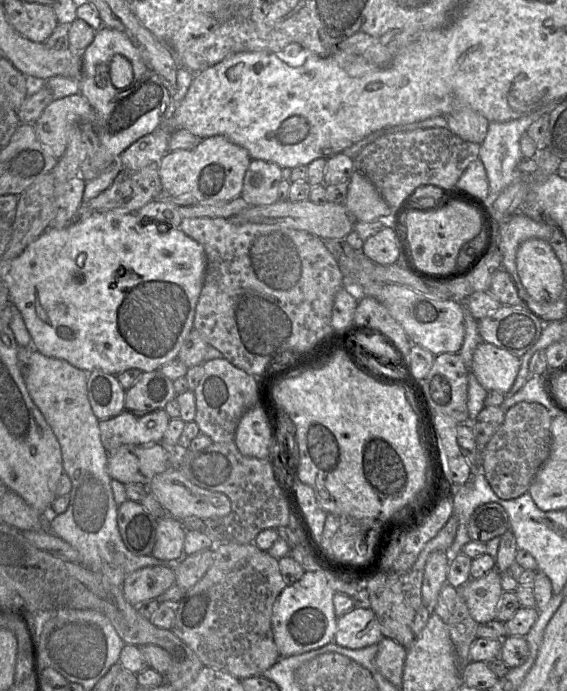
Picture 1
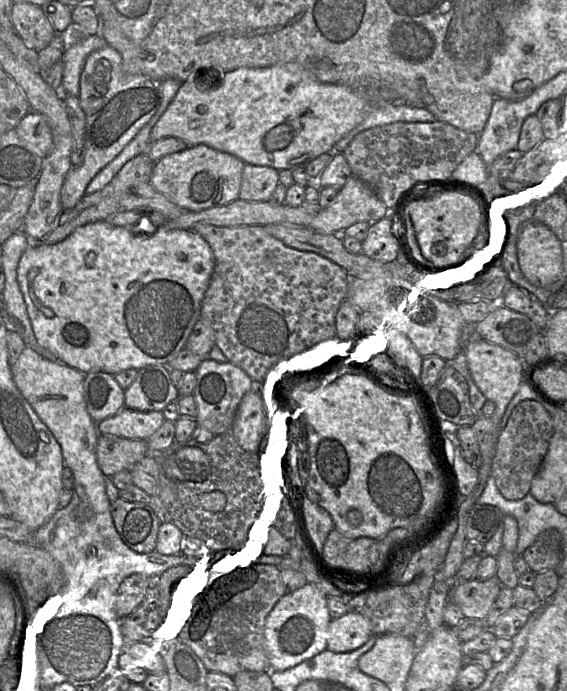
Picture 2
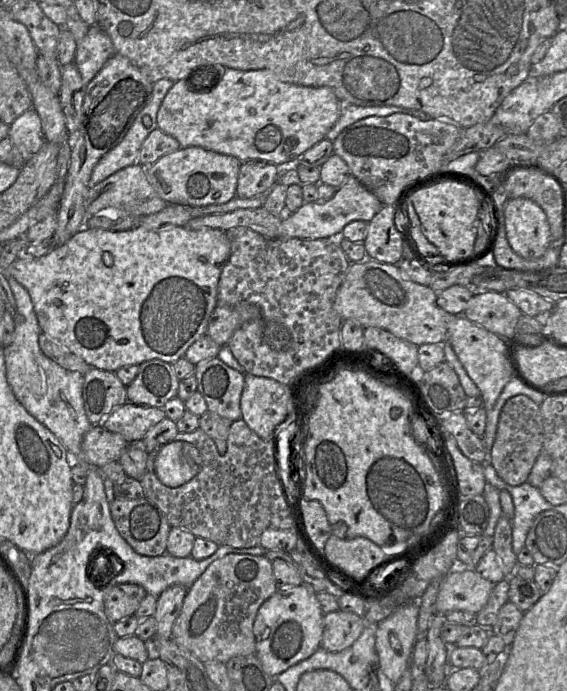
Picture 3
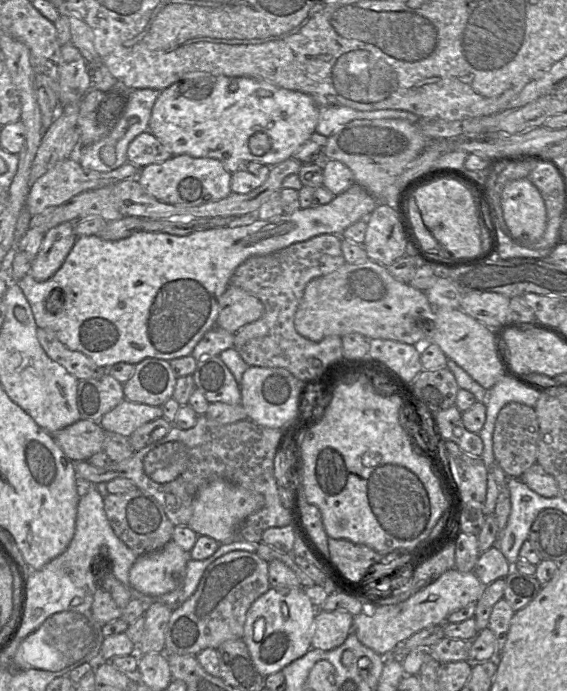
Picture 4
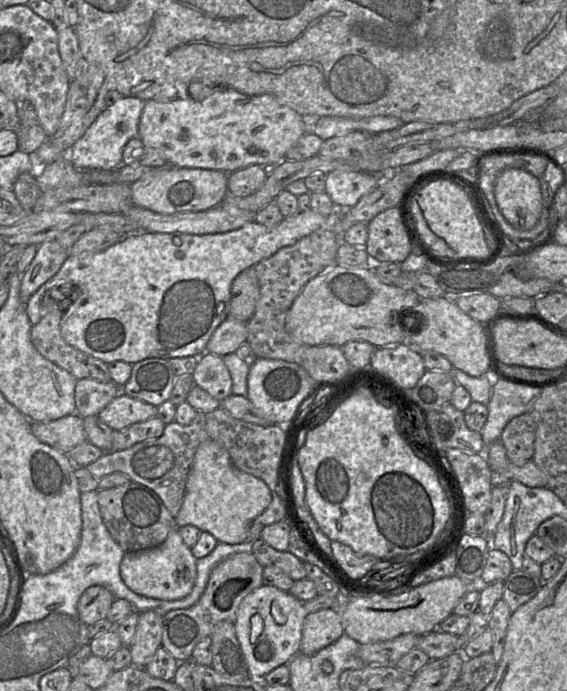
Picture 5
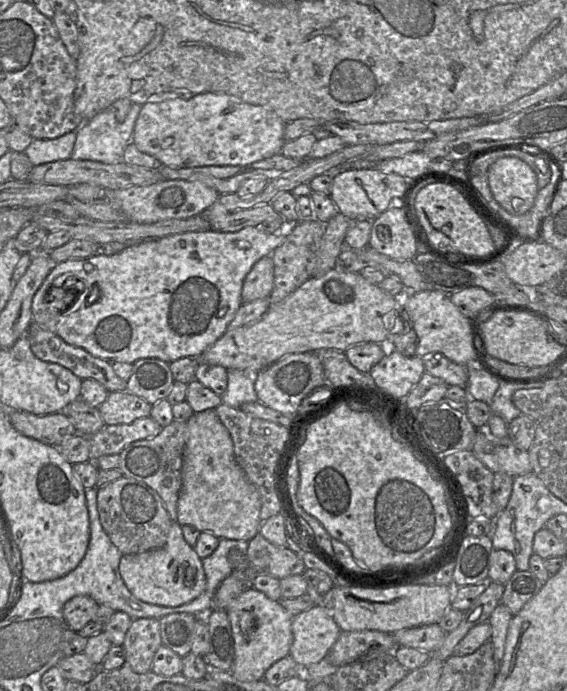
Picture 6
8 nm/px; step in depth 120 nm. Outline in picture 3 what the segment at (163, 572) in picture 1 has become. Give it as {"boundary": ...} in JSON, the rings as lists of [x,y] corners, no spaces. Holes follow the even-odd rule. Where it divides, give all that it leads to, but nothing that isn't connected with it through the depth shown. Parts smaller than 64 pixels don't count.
{"boundary":[[[118,584],[110,589],[104,598],[104,611],[111,623],[134,615],[142,599],[147,595],[145,589],[137,584]]]}

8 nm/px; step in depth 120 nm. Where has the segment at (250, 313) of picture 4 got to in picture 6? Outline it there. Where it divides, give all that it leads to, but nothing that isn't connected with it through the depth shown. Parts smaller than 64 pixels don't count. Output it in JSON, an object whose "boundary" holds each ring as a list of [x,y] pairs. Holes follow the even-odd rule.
{"boundary":[[[271,255],[258,260],[247,274],[242,286],[242,303],[268,298],[274,284],[274,265]]]}

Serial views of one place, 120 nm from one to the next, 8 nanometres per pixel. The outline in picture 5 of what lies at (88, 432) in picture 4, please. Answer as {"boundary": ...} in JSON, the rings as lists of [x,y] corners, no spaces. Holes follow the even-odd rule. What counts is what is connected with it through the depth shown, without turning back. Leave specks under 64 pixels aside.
{"boundary":[[[74,413],[52,421],[32,422],[31,431],[42,443],[45,443],[52,448],[68,455],[68,453],[74,447],[87,441],[83,419],[84,418]]]}

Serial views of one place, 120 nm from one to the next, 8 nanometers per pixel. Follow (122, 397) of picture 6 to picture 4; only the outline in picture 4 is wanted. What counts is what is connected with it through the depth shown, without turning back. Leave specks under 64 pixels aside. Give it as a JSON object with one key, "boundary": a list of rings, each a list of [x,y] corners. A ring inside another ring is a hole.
{"boundary":[[[124,399],[104,414],[98,423],[106,432],[129,437],[140,426],[161,417],[163,412],[160,406],[134,403]]]}

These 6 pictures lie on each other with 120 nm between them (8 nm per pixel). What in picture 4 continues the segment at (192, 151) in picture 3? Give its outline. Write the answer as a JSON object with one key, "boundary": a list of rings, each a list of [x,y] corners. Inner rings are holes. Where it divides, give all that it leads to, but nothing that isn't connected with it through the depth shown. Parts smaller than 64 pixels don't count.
{"boundary":[[[183,154],[143,167],[137,180],[148,194],[161,202],[194,207],[228,196],[231,193],[231,175],[232,173],[228,172],[217,159],[195,158]]]}

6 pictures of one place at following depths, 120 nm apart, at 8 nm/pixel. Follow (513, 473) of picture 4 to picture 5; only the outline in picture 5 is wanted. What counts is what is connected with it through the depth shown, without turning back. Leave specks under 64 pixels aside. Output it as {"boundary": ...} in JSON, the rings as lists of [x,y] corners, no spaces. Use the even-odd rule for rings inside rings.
{"boundary":[[[529,412],[512,418],[503,428],[500,441],[509,462],[522,466],[534,453],[535,422]]]}

